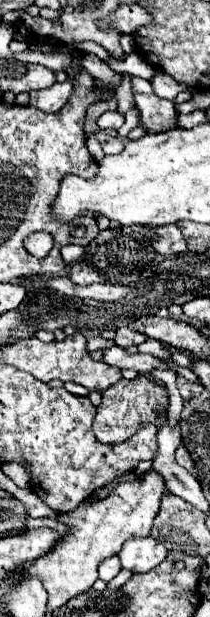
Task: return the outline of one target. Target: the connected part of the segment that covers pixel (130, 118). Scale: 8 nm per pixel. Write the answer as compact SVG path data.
M137 108L130 109L125 114L125 123L124 125L118 130L118 135L124 138L127 137L128 133L135 127L138 126L138 121L140 118L140 114Z

